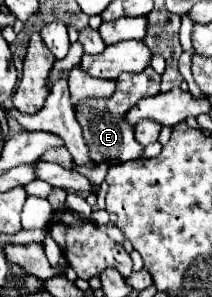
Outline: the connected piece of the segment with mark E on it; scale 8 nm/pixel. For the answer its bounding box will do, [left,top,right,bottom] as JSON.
[74,69,162,163]

